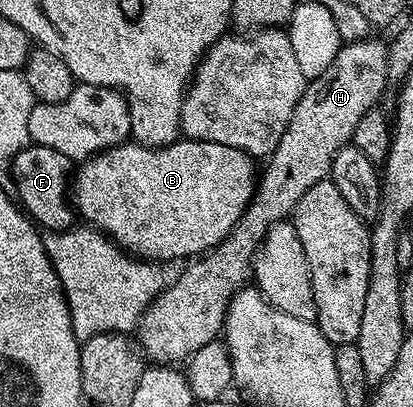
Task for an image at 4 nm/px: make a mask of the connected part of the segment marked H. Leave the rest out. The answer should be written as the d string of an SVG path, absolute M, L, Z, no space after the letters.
M375 37L360 39L356 43L344 43L340 52L330 61L326 70L311 80L305 86L298 105L294 105L294 113L290 113L290 125L286 125L286 133L282 133L282 141L267 156L268 163L258 175L258 182L255 191L252 192L252 200L248 208L238 217L238 221L230 229L230 233L218 246L212 248L203 257L197 258L189 271L184 271L176 280L171 280L170 285L165 286L160 296L154 299L144 311L138 324L138 347L141 352L153 364L176 365L181 361L192 358L202 345L214 341L224 330L224 318L228 312L228 302L234 297L234 293L249 282L254 271L254 260L264 239L276 223L285 222L295 212L298 201L314 189L323 179L329 178L332 174L334 157L343 147L349 146L352 141L352 134L358 125L358 121L367 111L377 106L384 95L384 86L389 86L388 77L388 49L389 44Z

